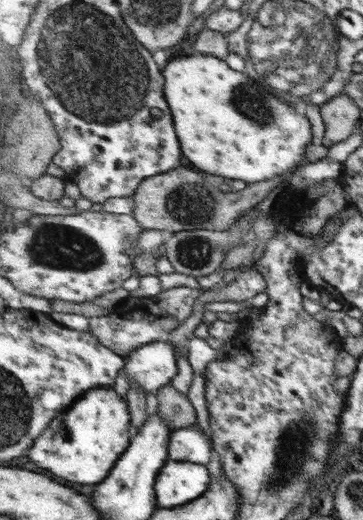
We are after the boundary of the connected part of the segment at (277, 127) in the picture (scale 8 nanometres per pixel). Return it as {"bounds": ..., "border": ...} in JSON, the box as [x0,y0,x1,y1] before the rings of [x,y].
{"bounds":[166,53,314,185],"border":[[[202,53],[192,55],[192,57],[174,59],[174,61],[166,67],[166,81],[168,81],[168,85],[166,85],[166,95],[170,97],[170,105],[172,105],[172,109],[174,109],[174,121],[176,121],[176,125],[178,125],[178,135],[182,137],[184,153],[192,159],[192,163],[196,163],[196,165],[202,167],[204,171],[228,179],[242,179],[249,185],[266,181],[266,179],[277,179],[277,177],[285,175],[285,173],[290,173],[293,169],[297,169],[301,163],[305,163],[308,148],[314,144],[314,127],[312,127],[312,121],[310,121],[306,115],[302,115],[296,107],[292,107],[290,103],[286,103],[286,101],[280,99],[278,95],[274,95],[272,89],[267,85],[256,83],[245,71],[240,73],[240,71],[232,69],[232,67],[226,63],[225,59]]]}

